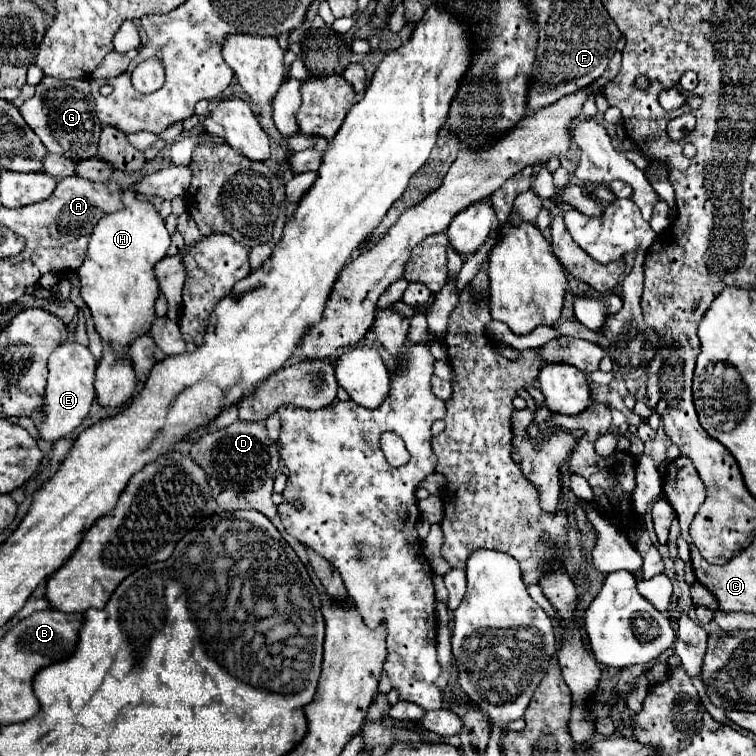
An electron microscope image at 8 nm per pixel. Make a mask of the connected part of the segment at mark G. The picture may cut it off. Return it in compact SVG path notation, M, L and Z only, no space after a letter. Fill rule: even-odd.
M44 77L36 85L34 97L28 99L20 107L20 113L22 113L24 121L28 123L28 127L40 137L40 141L44 143L44 147L50 153L64 155L74 161L96 157L102 123L96 117L94 99L90 93L90 83L86 79L60 81L60 79Z

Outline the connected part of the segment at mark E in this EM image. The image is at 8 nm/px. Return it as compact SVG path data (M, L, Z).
M74 341L62 343L48 359L48 385L46 385L46 405L44 405L44 417L36 419L34 425L42 433L42 439L56 441L70 431L74 431L82 419L88 415L90 405L94 401L94 371L96 371L96 359L88 351L88 347L82 347Z

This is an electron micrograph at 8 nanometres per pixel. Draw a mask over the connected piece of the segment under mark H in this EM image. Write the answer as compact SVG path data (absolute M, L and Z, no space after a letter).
M124 191L124 211L102 217L90 237L88 255L78 269L80 295L92 313L96 333L110 343L118 359L130 359L128 349L134 339L146 335L156 319L154 303L160 295L160 285L154 275L154 265L166 257L170 233L156 209L138 199L134 191Z

